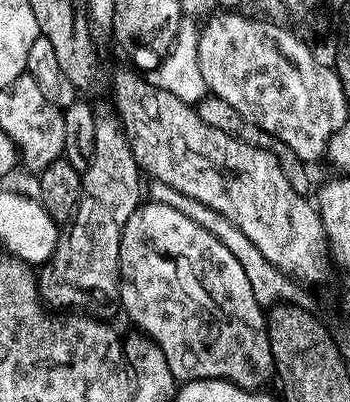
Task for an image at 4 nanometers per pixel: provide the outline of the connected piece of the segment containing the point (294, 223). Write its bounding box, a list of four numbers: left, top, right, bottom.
[111,71,331,286]

